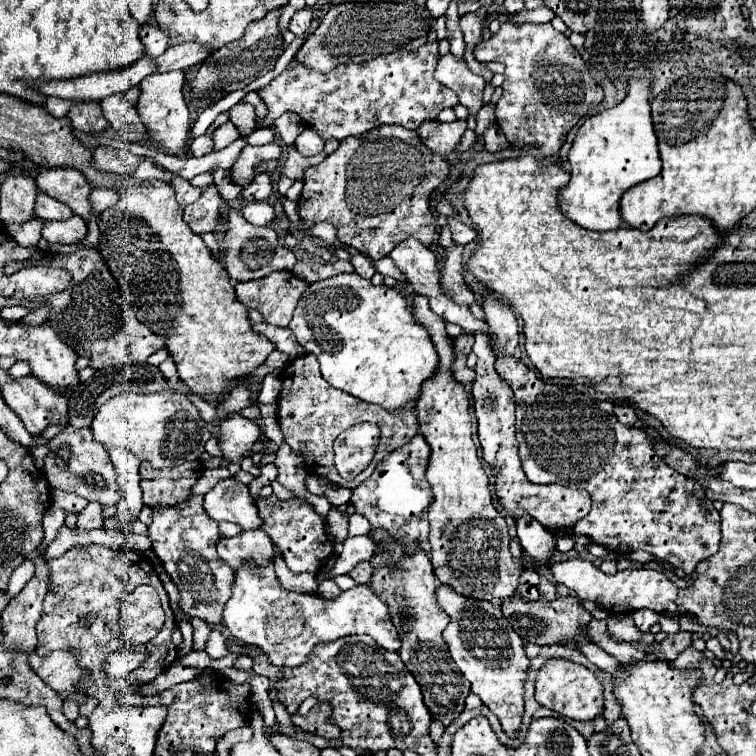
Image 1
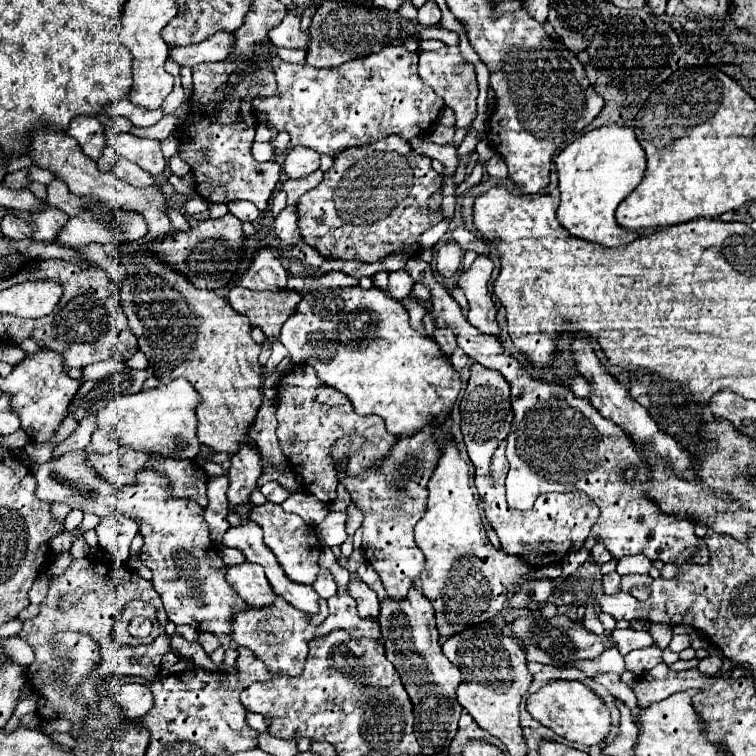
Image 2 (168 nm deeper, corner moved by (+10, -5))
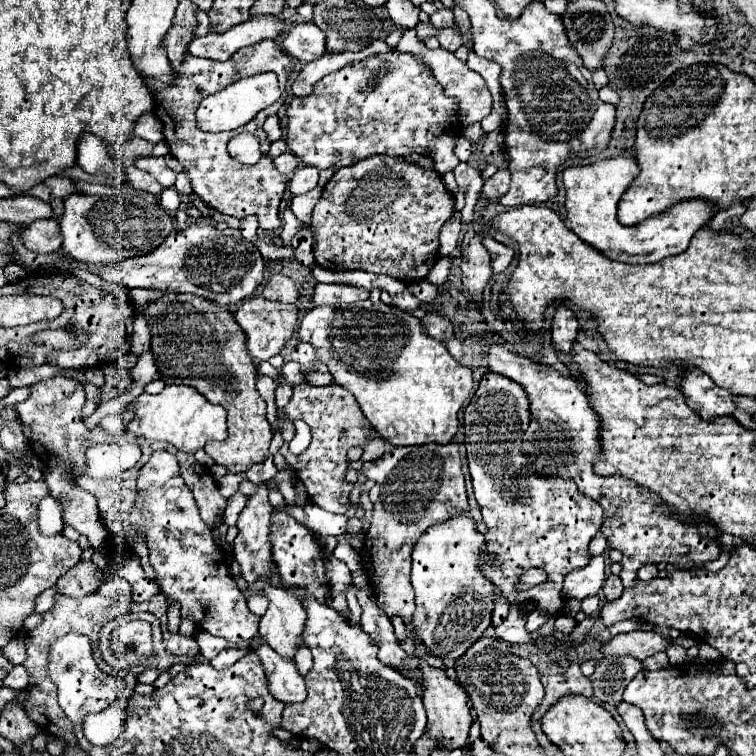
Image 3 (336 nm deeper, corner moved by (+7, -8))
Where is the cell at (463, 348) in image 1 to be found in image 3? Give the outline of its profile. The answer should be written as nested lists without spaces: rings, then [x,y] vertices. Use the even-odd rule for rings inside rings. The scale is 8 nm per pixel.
[[[428,314],[426,318],[422,318],[422,322],[426,326],[428,336],[432,336],[432,338],[436,338],[440,342],[448,342],[448,340],[454,338],[454,328],[446,318],[436,316],[436,314]]]

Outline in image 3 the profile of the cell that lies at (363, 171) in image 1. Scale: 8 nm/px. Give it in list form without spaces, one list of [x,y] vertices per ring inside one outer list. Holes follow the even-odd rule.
[[[368,156],[368,158],[364,158],[364,160],[360,160],[360,162],[352,164],[352,166],[340,168],[330,178],[330,182],[324,186],[322,198],[318,200],[318,204],[316,204],[314,212],[312,212],[312,222],[310,222],[312,236],[314,236],[316,244],[318,244],[316,262],[318,262],[318,266],[328,268],[328,270],[366,270],[366,272],[376,272],[376,274],[388,274],[388,276],[394,276],[394,278],[398,278],[402,282],[422,280],[430,272],[434,262],[438,260],[438,234],[440,234],[440,228],[444,226],[444,222],[448,222],[452,214],[454,214],[454,198],[452,198],[452,194],[446,192],[438,172],[424,170],[422,166],[406,162],[400,156],[398,158],[396,156]]]

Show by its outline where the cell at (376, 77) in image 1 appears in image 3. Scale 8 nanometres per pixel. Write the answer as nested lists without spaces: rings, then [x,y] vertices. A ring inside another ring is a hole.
[[[394,52],[392,56],[370,56],[370,58],[362,60],[362,62],[352,62],[348,66],[344,66],[344,68],[340,68],[340,70],[324,76],[322,80],[318,80],[314,84],[312,94],[302,96],[302,98],[298,98],[298,96],[292,98],[292,102],[290,102],[288,110],[286,110],[286,118],[288,118],[288,126],[286,126],[286,144],[288,144],[288,150],[292,154],[296,154],[304,164],[312,164],[312,166],[316,166],[320,170],[324,170],[324,168],[338,170],[342,166],[350,166],[350,164],[354,164],[354,162],[358,162],[362,158],[368,158],[372,154],[388,154],[388,156],[402,156],[402,158],[406,158],[406,156],[410,156],[410,154],[416,152],[416,154],[422,154],[422,156],[430,156],[434,160],[436,172],[440,172],[440,174],[444,174],[448,170],[454,170],[456,164],[460,162],[458,156],[454,154],[454,144],[456,144],[456,136],[460,132],[460,126],[452,126],[452,122],[456,120],[456,100],[446,98],[440,92],[440,84],[436,84],[436,78],[432,76],[432,72],[428,72],[426,64],[422,64],[420,58],[416,58],[412,54]]]

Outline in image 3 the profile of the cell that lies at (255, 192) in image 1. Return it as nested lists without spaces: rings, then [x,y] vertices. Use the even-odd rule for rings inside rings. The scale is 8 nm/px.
[[[246,216],[240,220],[240,232],[246,240],[254,242],[254,236],[256,236],[256,230],[258,230],[258,218],[256,216]]]

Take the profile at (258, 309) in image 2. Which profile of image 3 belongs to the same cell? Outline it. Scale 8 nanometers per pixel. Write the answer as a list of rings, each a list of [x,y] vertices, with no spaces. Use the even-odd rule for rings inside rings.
[[[254,296],[254,298],[244,300],[236,312],[236,322],[246,332],[246,346],[258,362],[270,360],[274,354],[278,354],[284,348],[284,344],[292,338],[292,334],[296,330],[296,320],[298,320],[296,304],[270,302],[262,296]]]

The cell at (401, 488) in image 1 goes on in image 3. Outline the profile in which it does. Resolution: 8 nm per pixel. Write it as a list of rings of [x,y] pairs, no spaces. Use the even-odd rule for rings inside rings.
[[[432,442],[422,446],[396,446],[384,456],[364,462],[362,472],[374,484],[368,492],[374,504],[374,516],[362,546],[370,586],[376,592],[380,608],[388,616],[400,616],[404,624],[410,624],[416,610],[410,584],[410,564],[412,548],[420,538],[420,532],[432,524],[448,520],[448,516],[460,508],[468,510],[458,444]]]

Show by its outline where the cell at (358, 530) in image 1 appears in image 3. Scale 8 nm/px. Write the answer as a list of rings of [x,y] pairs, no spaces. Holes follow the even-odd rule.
[[[330,556],[326,558],[326,576],[328,576],[328,582],[332,588],[344,592],[346,586],[352,582],[352,576],[350,576],[350,570],[346,566],[346,562]]]

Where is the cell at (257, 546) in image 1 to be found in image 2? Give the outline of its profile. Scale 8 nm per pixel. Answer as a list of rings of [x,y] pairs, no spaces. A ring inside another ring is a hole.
[[[241,563],[241,565],[229,567],[227,583],[239,593],[239,597],[243,597],[247,605],[253,605],[253,607],[271,605],[273,599],[277,599],[261,565],[255,565],[255,563]]]

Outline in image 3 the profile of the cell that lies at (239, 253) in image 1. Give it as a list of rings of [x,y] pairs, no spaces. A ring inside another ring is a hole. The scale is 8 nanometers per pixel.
[[[272,274],[262,290],[262,296],[268,300],[278,300],[278,302],[296,302],[298,290],[288,276]]]

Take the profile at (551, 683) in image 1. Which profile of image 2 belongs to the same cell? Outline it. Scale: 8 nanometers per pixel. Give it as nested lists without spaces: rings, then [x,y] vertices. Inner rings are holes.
[[[553,681],[541,687],[529,697],[527,711],[535,721],[553,729],[555,735],[573,743],[583,743],[587,747],[603,743],[611,731],[611,717],[605,703],[589,687],[577,681]]]

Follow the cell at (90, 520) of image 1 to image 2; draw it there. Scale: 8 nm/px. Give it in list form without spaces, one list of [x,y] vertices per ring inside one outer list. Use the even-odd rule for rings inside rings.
[[[77,535],[77,537],[73,539],[73,547],[71,547],[69,553],[71,553],[73,559],[81,559],[81,557],[87,557],[87,555],[89,555],[89,545],[85,543],[83,535]]]

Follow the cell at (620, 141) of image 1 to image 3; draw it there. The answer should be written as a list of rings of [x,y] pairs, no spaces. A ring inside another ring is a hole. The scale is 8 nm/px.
[[[628,152],[586,166],[566,166],[562,170],[562,180],[566,188],[564,206],[568,212],[566,222],[578,238],[594,248],[600,248],[600,252],[604,252],[608,258],[630,264],[650,264],[684,252],[690,238],[696,234],[698,228],[708,222],[708,218],[714,216],[714,212],[712,208],[708,208],[708,204],[704,204],[704,200],[690,200],[688,204],[676,204],[658,216],[652,216],[652,220],[646,220],[644,224],[636,224],[630,228],[622,226],[616,220],[618,202],[632,180],[638,176],[638,172],[638,160]]]

